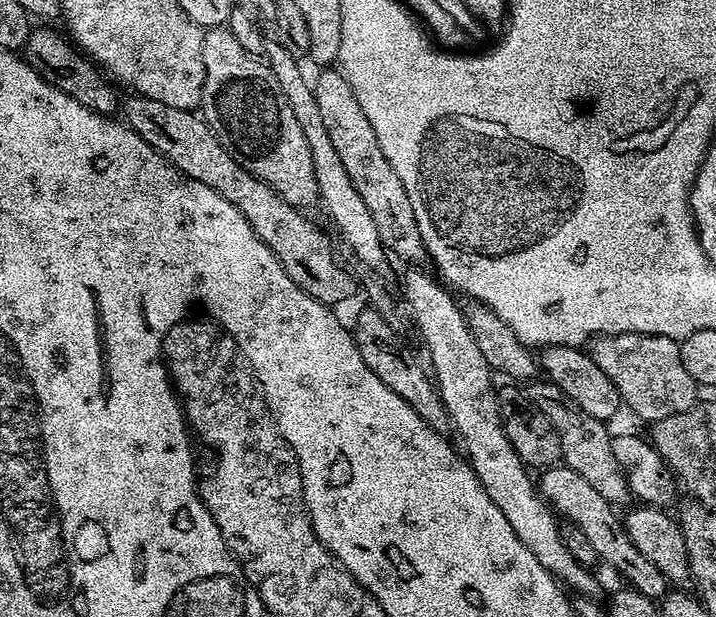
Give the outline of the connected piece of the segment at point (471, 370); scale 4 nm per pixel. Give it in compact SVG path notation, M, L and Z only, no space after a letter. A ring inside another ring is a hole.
M420 266L405 268L408 269L404 272L404 300L408 303L408 312L428 347L427 363L436 391L446 406L455 435L460 435L464 443L463 455L471 464L478 482L482 482L482 490L486 490L486 494L490 494L490 502L502 510L506 522L510 522L514 534L518 534L518 542L522 542L522 546L526 546L526 550L530 550L530 554L534 554L534 558L538 558L538 562L542 562L545 570L556 577L565 589L573 588L577 597L599 597L597 573L582 566L578 558L566 550L557 517L544 503L533 477L532 480L528 477L529 469L518 458L514 446L510 446L510 438L506 438L500 417L498 388L492 385L494 373L486 358L482 358L482 350L478 350L478 342L474 342L470 326L466 326L461 305L456 305L453 293L446 292Z

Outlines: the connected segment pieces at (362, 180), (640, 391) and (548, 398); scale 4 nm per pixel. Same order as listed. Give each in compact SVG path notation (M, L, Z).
M328 66L320 72L312 84L312 92L318 102L318 111L322 122L326 125L326 134L330 134L330 143L338 150L338 159L346 174L350 174L350 182L354 182L354 190L366 202L370 210L370 218L374 218L374 226L378 226L380 240L389 253L397 252L404 262L420 262L425 259L424 243L418 230L418 222L414 222L414 206L410 206L410 198L406 198L406 186L394 174L394 166L390 166L390 158L382 154L382 146L378 146L378 134L374 134L374 126L370 126L370 118L362 114L362 106L358 106L358 98L346 82L344 73L335 67Z
M616 333L613 336L598 336L591 341L590 355L594 362L614 382L625 409L629 408L645 422L670 418L670 414L682 414L698 402L698 385L686 366L682 366L679 343L665 336Z
M537 378L527 388L528 401L542 410L542 414L546 414L546 422L550 422L550 426L558 434L560 454L567 468L586 478L586 482L590 482L590 486L594 486L594 490L598 490L598 494L602 494L606 502L614 506L624 503L627 505L627 500L630 500L628 483L612 453L609 425L598 418L590 418L586 410L579 408L566 394L562 394L562 390L558 390L558 386L549 384L547 379Z

